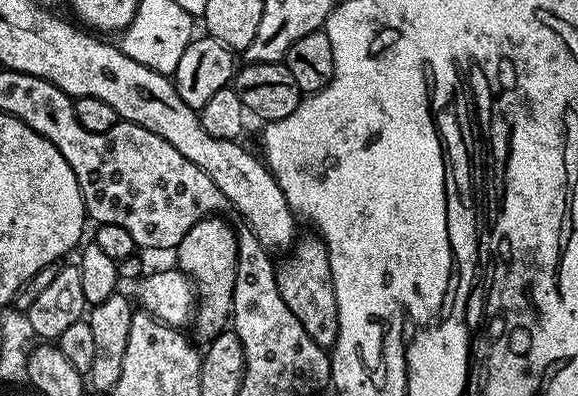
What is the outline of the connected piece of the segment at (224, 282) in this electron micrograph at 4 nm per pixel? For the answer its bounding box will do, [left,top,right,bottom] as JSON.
[177,214,238,338]

